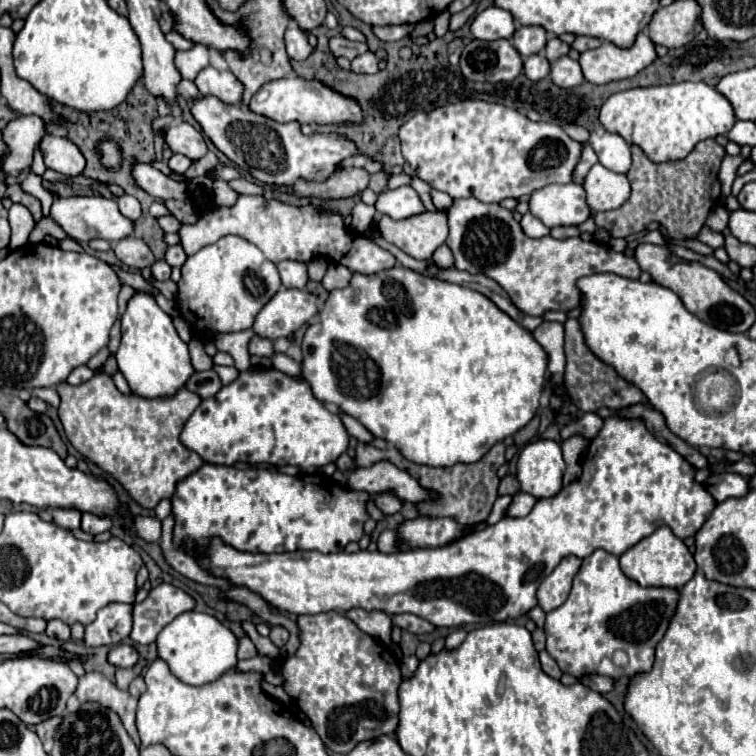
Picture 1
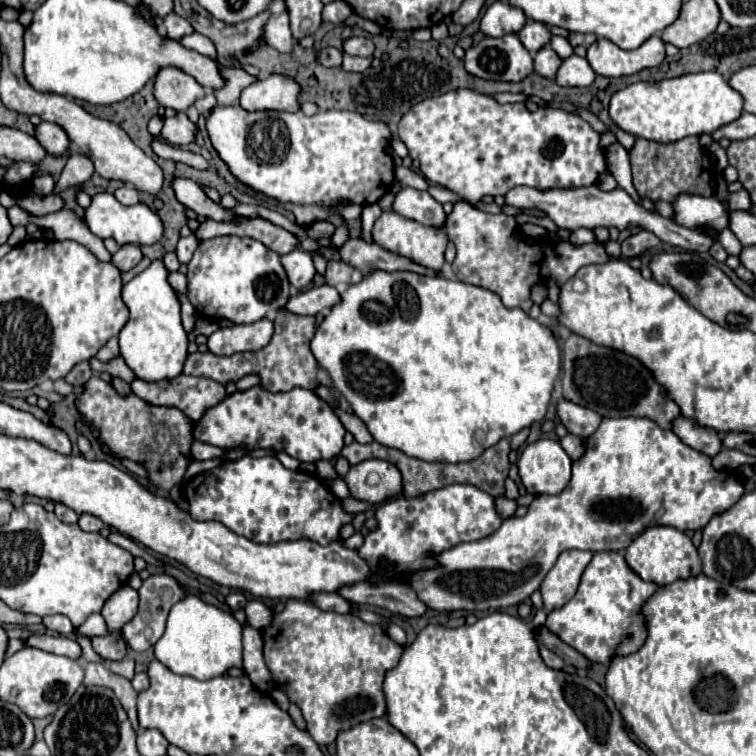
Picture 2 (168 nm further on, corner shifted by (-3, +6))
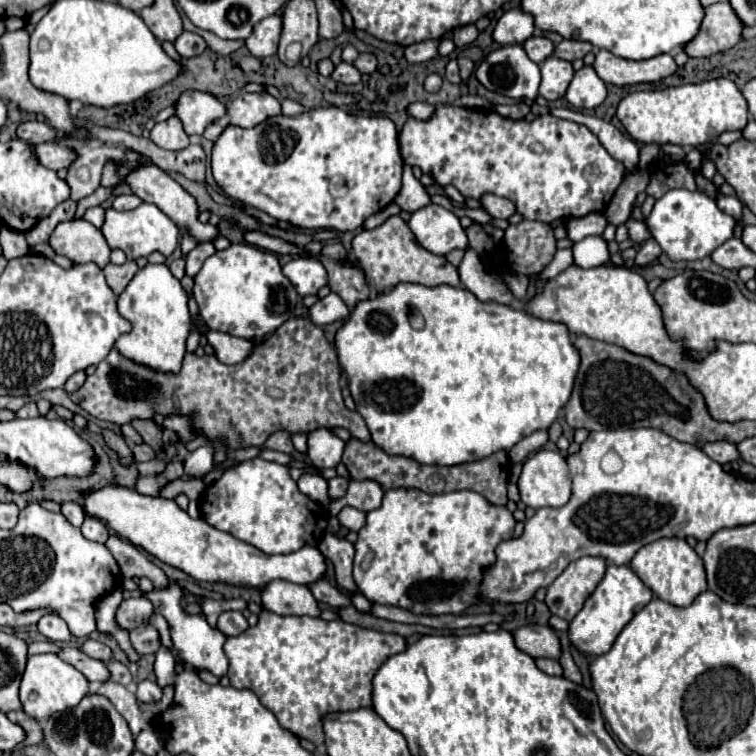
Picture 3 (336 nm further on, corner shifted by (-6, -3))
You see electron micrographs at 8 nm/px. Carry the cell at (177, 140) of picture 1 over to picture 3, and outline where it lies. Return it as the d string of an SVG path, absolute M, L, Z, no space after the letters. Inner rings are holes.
M173 115L163 123L157 123L151 131L151 141L167 151L179 151L189 145L189 135L185 133L181 121Z

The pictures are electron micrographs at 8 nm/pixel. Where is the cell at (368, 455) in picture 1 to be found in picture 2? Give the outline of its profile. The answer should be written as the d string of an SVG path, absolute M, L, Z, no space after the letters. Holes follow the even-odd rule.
M502 438L498 444L494 444L492 448L488 448L482 456L478 456L478 458L474 458L470 462L456 462L456 464L424 462L420 458L410 458L410 456L406 456L400 450L382 446L378 442L370 442L370 444L352 442L350 446L344 446L340 454L350 462L350 466L360 464L364 460L372 460L372 458L380 458L380 460L392 462L400 470L400 474L402 474L402 488L404 488L406 498L414 498L414 496L438 490L438 488L448 486L448 484L472 484L472 486L476 486L476 488L492 494L494 498L498 498L498 496L504 496L504 492L506 492L504 490L504 466L506 466L506 478L508 478L508 470L510 470L510 462L508 462L510 444L508 444L506 438Z

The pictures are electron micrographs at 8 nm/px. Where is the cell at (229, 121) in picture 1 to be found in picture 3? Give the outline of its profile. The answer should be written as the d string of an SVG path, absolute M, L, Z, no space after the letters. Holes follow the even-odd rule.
M319 107L319 109L311 109L311 111L305 111L297 117L285 117L285 115L277 115L277 117L271 117L251 129L243 129L243 127L237 127L237 125L229 125L221 135L219 139L213 143L213 155L211 155L211 167L213 167L213 177L217 181L217 185L233 199L237 201L243 201L259 211L265 211L267 215L279 219L279 221L289 221L297 227L303 227L303 229L323 229L323 227L331 227L331 229L337 229L337 231L357 231L363 221L367 217L371 217L373 213L381 211L383 207L387 207L395 195L399 193L401 189L401 169L403 169L403 159L401 159L401 153L399 153L399 141L397 141L397 129L393 125L391 119L387 117L361 117L361 115L351 115L351 113L345 113L343 109L339 107Z

